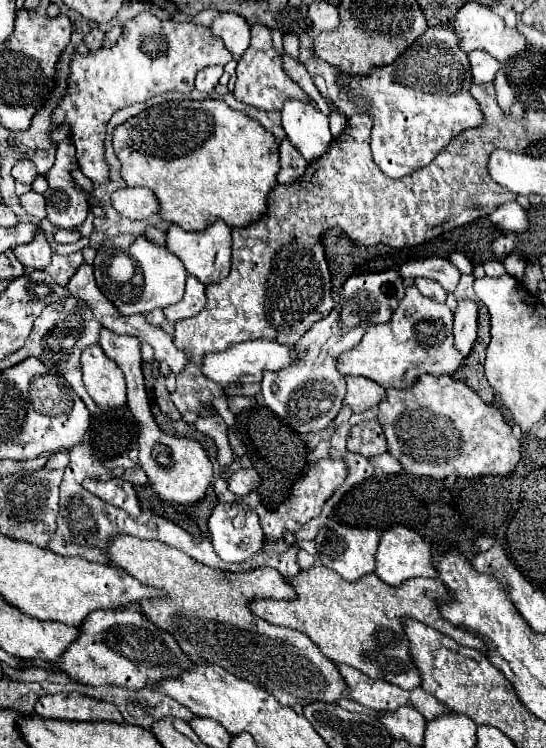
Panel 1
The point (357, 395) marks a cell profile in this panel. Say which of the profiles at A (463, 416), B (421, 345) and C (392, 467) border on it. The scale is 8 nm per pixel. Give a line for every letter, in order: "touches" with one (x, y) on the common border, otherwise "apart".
A: touches (383, 398)
B: touches (367, 378)
C: apart

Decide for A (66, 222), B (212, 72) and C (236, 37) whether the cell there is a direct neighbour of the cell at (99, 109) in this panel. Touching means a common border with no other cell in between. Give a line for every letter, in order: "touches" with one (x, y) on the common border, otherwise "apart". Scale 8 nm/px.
A: touches (74, 152)
B: touches (201, 69)
C: touches (221, 41)

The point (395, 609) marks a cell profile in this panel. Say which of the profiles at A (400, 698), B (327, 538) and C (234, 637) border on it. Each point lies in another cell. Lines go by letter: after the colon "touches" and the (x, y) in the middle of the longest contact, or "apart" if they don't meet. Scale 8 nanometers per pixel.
A: touches (368, 675)
B: touches (341, 575)
C: touches (286, 626)

